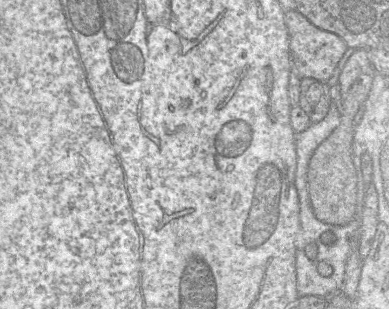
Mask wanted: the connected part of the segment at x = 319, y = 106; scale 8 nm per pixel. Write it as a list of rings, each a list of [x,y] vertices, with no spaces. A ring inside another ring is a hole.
[[[302,78],[299,106],[306,112],[312,123],[323,120],[330,105],[330,87],[326,82],[313,78]]]

